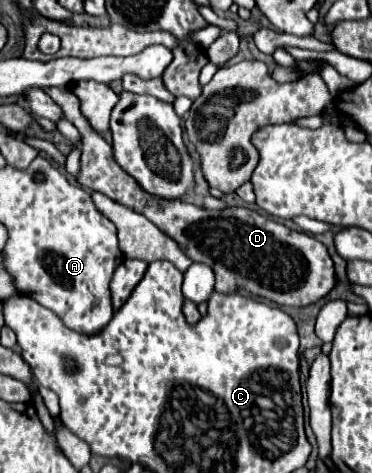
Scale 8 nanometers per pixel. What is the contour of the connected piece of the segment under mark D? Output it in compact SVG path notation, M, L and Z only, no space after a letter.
M64 85L44 87L44 91L62 107L68 121L74 123L82 135L82 167L78 183L142 213L160 231L174 239L190 259L210 265L216 273L218 293L228 295L238 289L246 289L248 293L270 299L278 305L310 305L334 287L334 261L316 237L302 231L290 231L286 225L246 207L212 211L178 199L156 199L156 195L140 191L140 185L132 179L132 175L124 173L122 167L116 167L116 159L112 159L112 145L100 133L92 131L88 119L84 119L80 111L80 101L72 95L72 89Z

